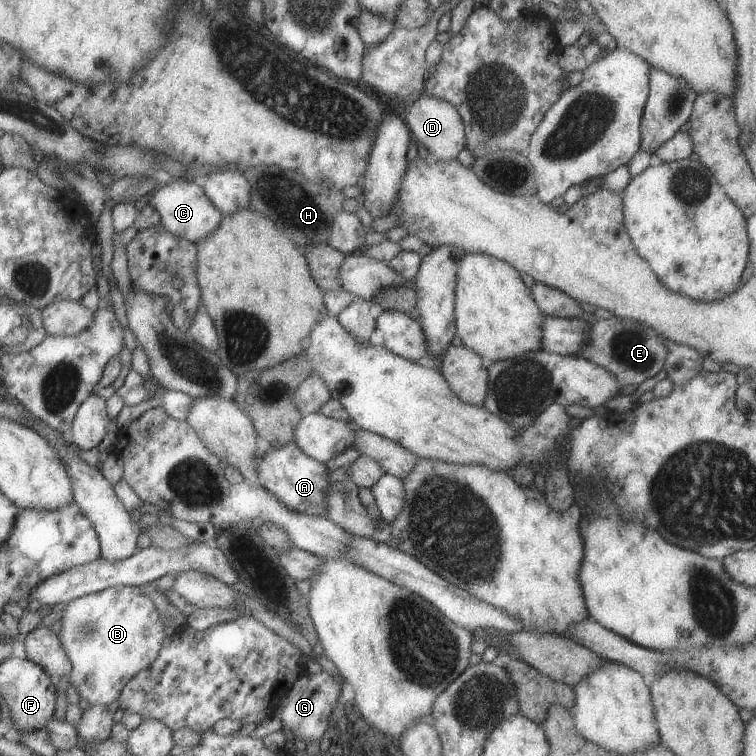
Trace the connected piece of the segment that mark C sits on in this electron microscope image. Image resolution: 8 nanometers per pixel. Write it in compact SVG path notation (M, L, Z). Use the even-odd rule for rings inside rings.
M173 178L171 182L168 182L161 186L151 199L149 205L151 205L161 220L165 230L171 232L179 238L184 238L192 243L197 243L203 240L207 234L211 234L221 218L222 213L213 206L213 203L205 196L203 189L196 180L188 180L185 182L183 178Z

